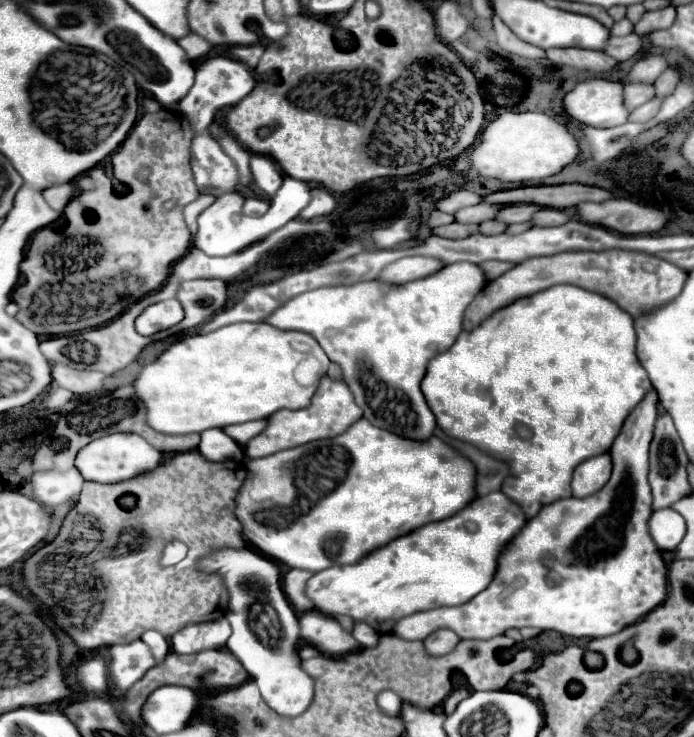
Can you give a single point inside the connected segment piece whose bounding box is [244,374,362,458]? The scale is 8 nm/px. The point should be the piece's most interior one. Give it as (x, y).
(332, 410)

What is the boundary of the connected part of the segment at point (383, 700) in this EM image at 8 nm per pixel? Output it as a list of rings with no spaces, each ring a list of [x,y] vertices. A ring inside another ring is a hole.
[[[382,692],[382,694],[378,696],[378,704],[380,704],[380,708],[382,708],[386,714],[390,714],[390,716],[398,716],[398,712],[400,712],[400,708],[402,708],[402,700],[400,700],[394,692]]]

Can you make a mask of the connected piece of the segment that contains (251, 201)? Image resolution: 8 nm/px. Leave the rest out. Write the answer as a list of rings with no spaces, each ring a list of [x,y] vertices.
[[[248,196],[244,200],[243,212],[247,215],[260,216],[266,212],[266,208],[268,208],[268,202],[264,202],[260,198]]]

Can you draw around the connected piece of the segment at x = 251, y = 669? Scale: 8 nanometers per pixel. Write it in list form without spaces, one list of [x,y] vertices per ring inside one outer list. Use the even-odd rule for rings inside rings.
[[[220,548],[220,550],[212,550],[204,558],[200,558],[198,568],[206,574],[218,574],[226,584],[228,610],[225,616],[232,626],[232,636],[228,638],[226,646],[242,662],[242,666],[248,670],[248,674],[256,680],[264,702],[282,716],[302,714],[312,702],[314,682],[308,678],[306,672],[300,670],[300,658],[294,650],[296,642],[298,642],[298,626],[296,626],[298,616],[296,616],[294,608],[290,608],[290,602],[282,590],[282,566],[252,548]],[[268,610],[274,610],[272,620],[262,620],[264,616],[268,618]]]

